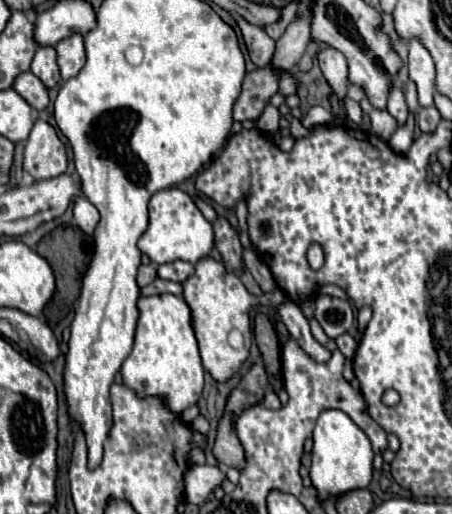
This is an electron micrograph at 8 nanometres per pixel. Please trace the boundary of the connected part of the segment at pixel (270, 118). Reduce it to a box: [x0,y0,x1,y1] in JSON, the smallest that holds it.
[255,109,279,133]

